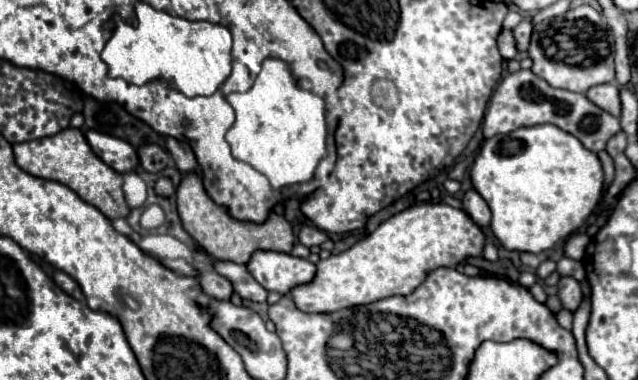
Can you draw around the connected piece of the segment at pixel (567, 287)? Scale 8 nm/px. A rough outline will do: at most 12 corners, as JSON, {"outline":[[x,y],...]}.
{"outline":[[561,278],[559,300],[575,312],[583,300],[575,278]]}

